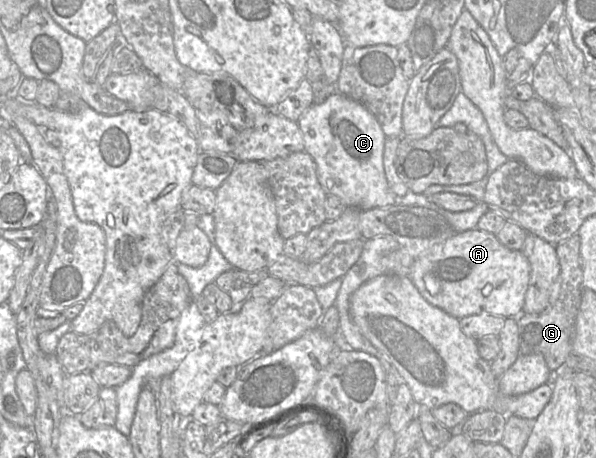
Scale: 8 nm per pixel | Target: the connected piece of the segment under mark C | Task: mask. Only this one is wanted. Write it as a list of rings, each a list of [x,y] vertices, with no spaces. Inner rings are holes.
[[[335,91],[322,103],[310,106],[297,123],[303,134],[305,152],[314,159],[318,181],[327,195],[337,196],[346,207],[360,210],[389,207],[398,202],[399,198],[390,189],[384,171],[386,136],[377,118],[363,104]]]

